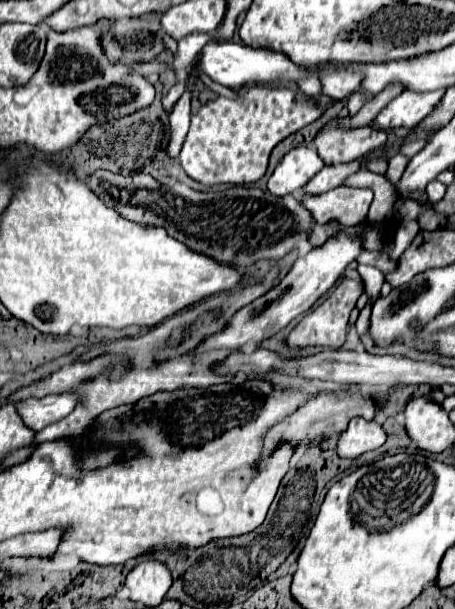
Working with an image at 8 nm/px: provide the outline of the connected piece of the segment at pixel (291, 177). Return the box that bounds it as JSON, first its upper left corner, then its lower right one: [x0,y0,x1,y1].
[267,147,325,197]

